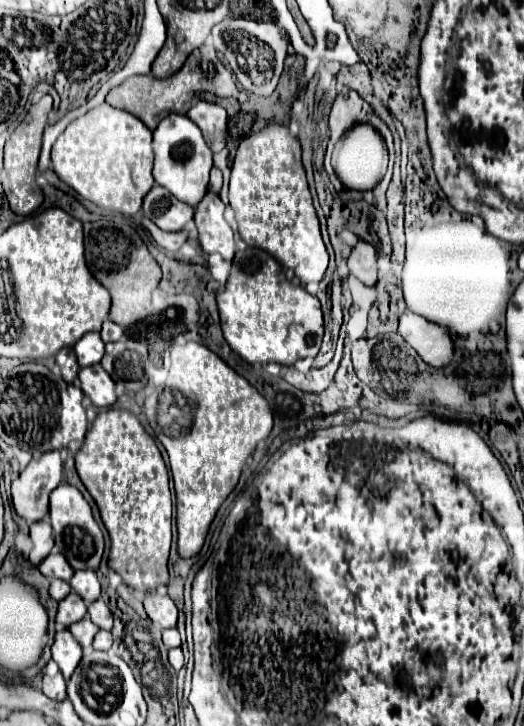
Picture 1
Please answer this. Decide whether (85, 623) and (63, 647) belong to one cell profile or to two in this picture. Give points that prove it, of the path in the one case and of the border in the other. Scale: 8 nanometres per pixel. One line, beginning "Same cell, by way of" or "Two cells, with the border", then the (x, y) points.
Two cells, with the border (69, 629), (70, 632), (74, 635), (74, 638), (76, 638), (76, 640), (81, 644), (81, 647), (85, 651)

